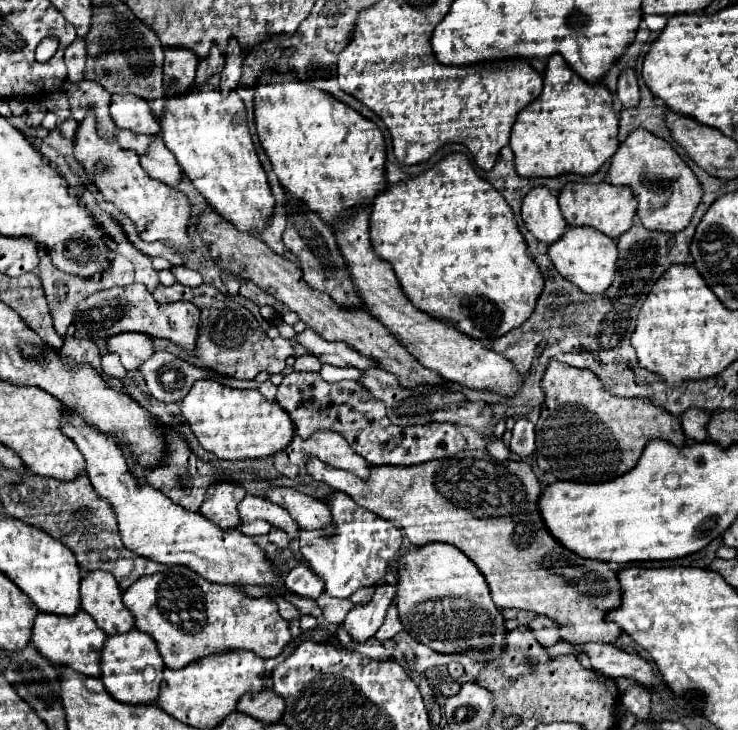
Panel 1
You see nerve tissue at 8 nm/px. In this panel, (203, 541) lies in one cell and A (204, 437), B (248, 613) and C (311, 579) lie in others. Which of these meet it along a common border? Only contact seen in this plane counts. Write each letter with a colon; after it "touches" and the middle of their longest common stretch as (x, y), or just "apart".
A: apart
B: touches (202, 576)
C: touches (284, 583)

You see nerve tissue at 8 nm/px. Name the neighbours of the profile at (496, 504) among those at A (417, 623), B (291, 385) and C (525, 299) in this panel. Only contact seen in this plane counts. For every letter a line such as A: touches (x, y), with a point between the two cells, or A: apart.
A: touches (470, 561)
B: touches (414, 465)
C: apart

